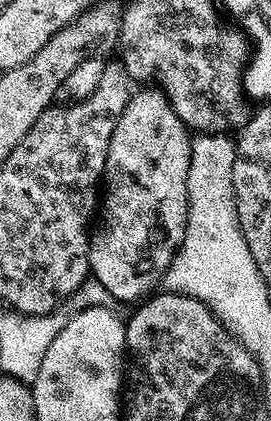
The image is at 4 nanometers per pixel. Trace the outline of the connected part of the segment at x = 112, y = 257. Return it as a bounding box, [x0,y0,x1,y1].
[87,91,193,301]

